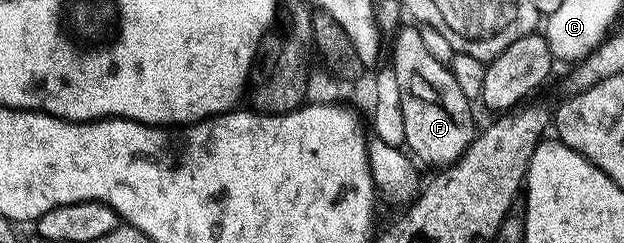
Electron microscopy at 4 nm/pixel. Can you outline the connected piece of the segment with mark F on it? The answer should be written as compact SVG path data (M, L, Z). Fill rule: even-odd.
M402 26L391 40L393 40L391 66L399 83L400 104L403 107L404 132L406 133L404 146L418 164L426 163L429 167L448 168L449 164L460 159L461 154L473 141L475 126L473 127L473 111L469 108L472 107L471 100L459 89L459 84L455 81L450 68L435 61L432 53L423 45L423 37L420 36L416 26Z

